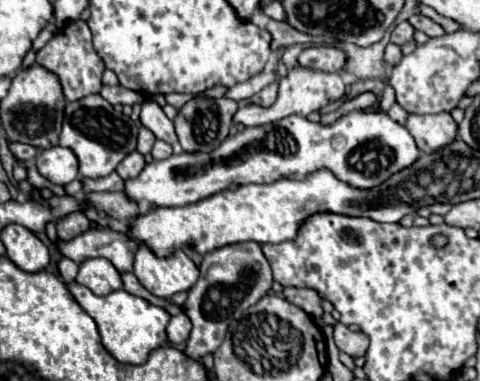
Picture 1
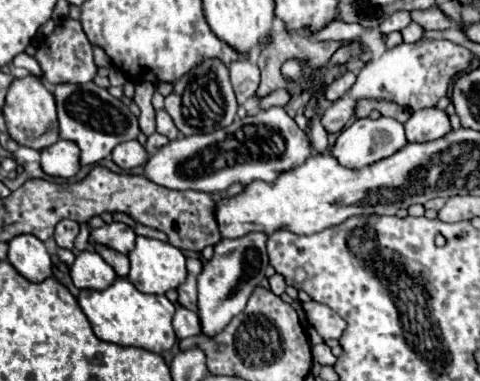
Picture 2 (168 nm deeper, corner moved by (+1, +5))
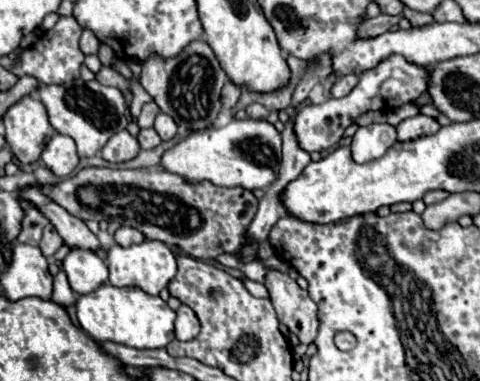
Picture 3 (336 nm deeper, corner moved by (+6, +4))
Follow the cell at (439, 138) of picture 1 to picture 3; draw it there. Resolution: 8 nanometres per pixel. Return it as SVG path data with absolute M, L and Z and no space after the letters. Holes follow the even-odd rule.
M420 113L412 119L404 119L396 129L398 129L398 141L412 141L424 135L434 135L440 129L440 125L434 117Z

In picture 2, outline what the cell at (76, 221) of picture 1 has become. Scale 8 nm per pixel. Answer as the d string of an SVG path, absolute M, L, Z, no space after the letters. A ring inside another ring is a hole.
M61 220L55 228L55 242L59 248L67 248L67 250L73 250L73 242L75 242L75 236L79 234L79 224L73 222L73 220Z

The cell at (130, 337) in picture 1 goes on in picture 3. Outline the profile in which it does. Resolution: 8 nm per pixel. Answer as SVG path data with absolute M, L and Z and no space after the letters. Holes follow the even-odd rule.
M100 285L94 293L80 295L76 301L76 315L80 327L98 343L120 343L136 349L164 349L174 339L176 313L160 297L148 295L138 287Z

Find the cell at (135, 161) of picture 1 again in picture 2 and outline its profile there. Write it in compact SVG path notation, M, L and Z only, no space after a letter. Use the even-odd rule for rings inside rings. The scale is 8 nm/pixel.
M129 140L129 142L121 142L113 148L113 154L111 154L113 162L121 168L121 170L131 170L135 166L141 166L145 164L145 160L149 158L145 148L137 142L137 140Z

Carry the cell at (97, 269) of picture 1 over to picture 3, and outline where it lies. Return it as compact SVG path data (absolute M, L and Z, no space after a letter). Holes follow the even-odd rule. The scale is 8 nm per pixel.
M72 249L62 263L70 287L78 295L86 295L96 291L102 283L108 281L108 265L92 251Z

